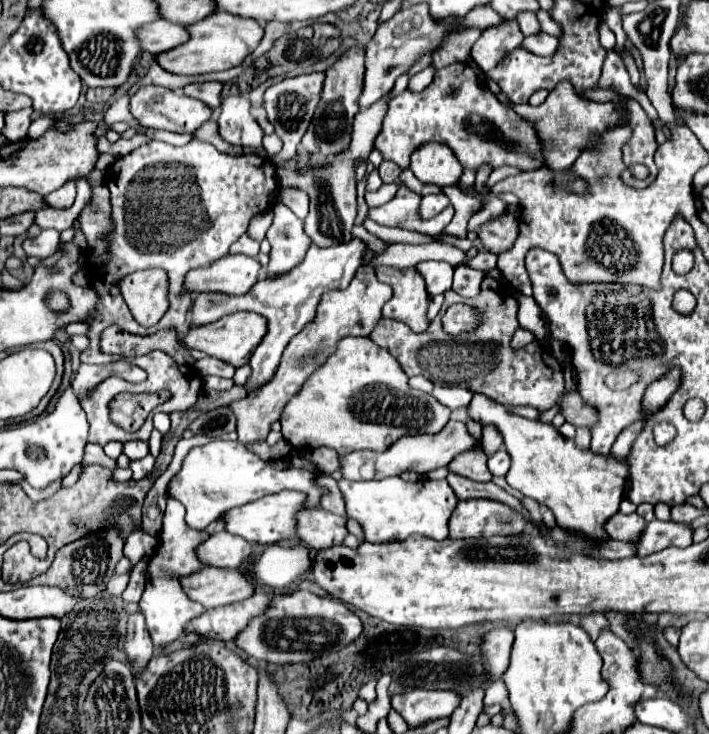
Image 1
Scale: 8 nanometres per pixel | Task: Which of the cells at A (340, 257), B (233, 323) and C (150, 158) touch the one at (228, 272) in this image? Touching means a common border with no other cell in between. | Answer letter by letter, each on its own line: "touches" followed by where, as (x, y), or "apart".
A: touches (233, 294)
B: apart
C: touches (197, 268)

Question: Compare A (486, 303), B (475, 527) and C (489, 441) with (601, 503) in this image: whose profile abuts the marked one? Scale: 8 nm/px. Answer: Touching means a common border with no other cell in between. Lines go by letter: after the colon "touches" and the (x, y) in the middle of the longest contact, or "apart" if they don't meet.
A: touches (491, 398)
B: apart
C: touches (497, 431)

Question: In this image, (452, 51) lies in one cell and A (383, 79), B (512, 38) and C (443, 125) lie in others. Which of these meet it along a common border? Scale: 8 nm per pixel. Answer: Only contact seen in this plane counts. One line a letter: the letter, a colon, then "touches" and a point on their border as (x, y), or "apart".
A: touches (451, 34)
B: touches (472, 45)
C: touches (451, 63)

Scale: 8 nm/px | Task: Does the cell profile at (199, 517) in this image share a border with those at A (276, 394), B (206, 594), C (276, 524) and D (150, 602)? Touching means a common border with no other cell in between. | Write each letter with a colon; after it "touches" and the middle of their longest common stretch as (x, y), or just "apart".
A: touches (241, 443)
B: apart
C: touches (268, 495)
D: touches (184, 514)

